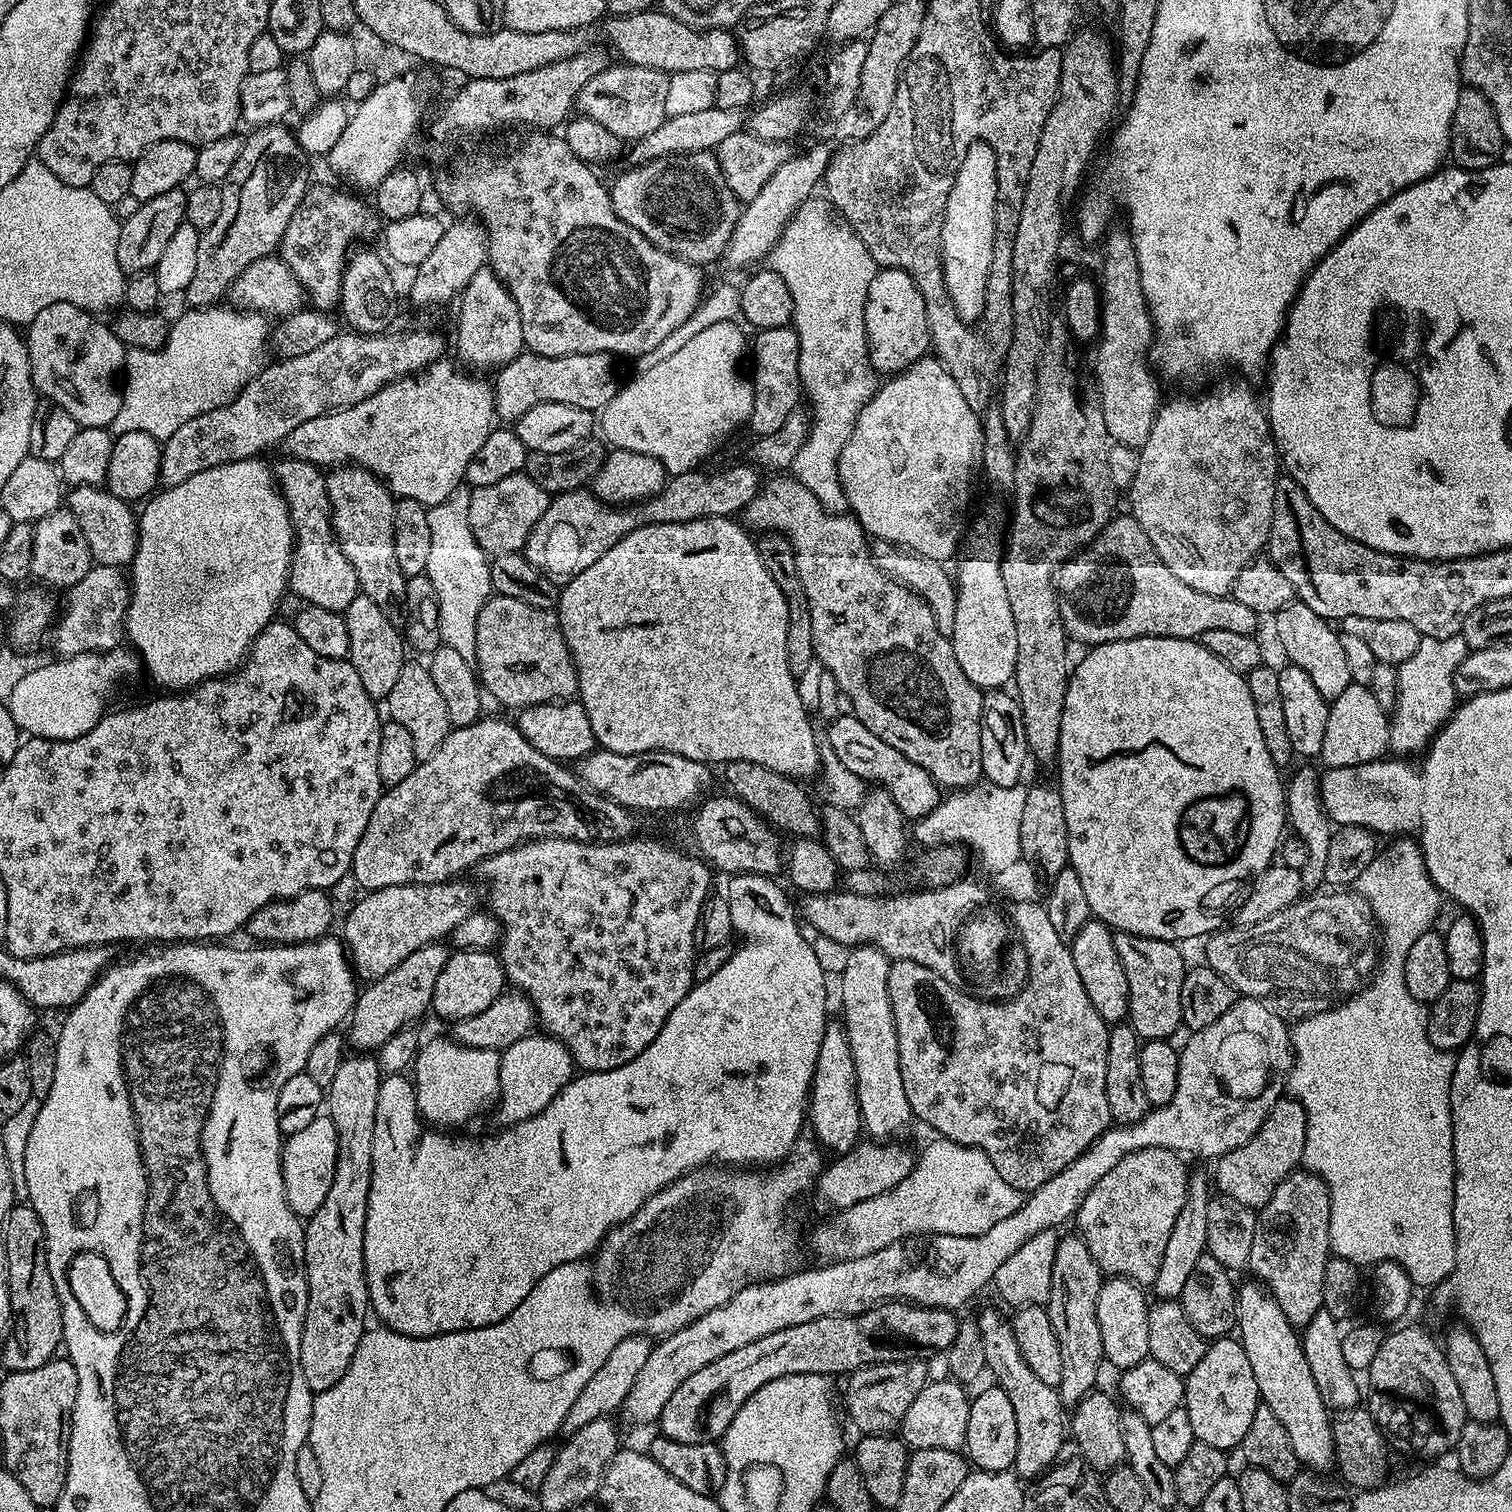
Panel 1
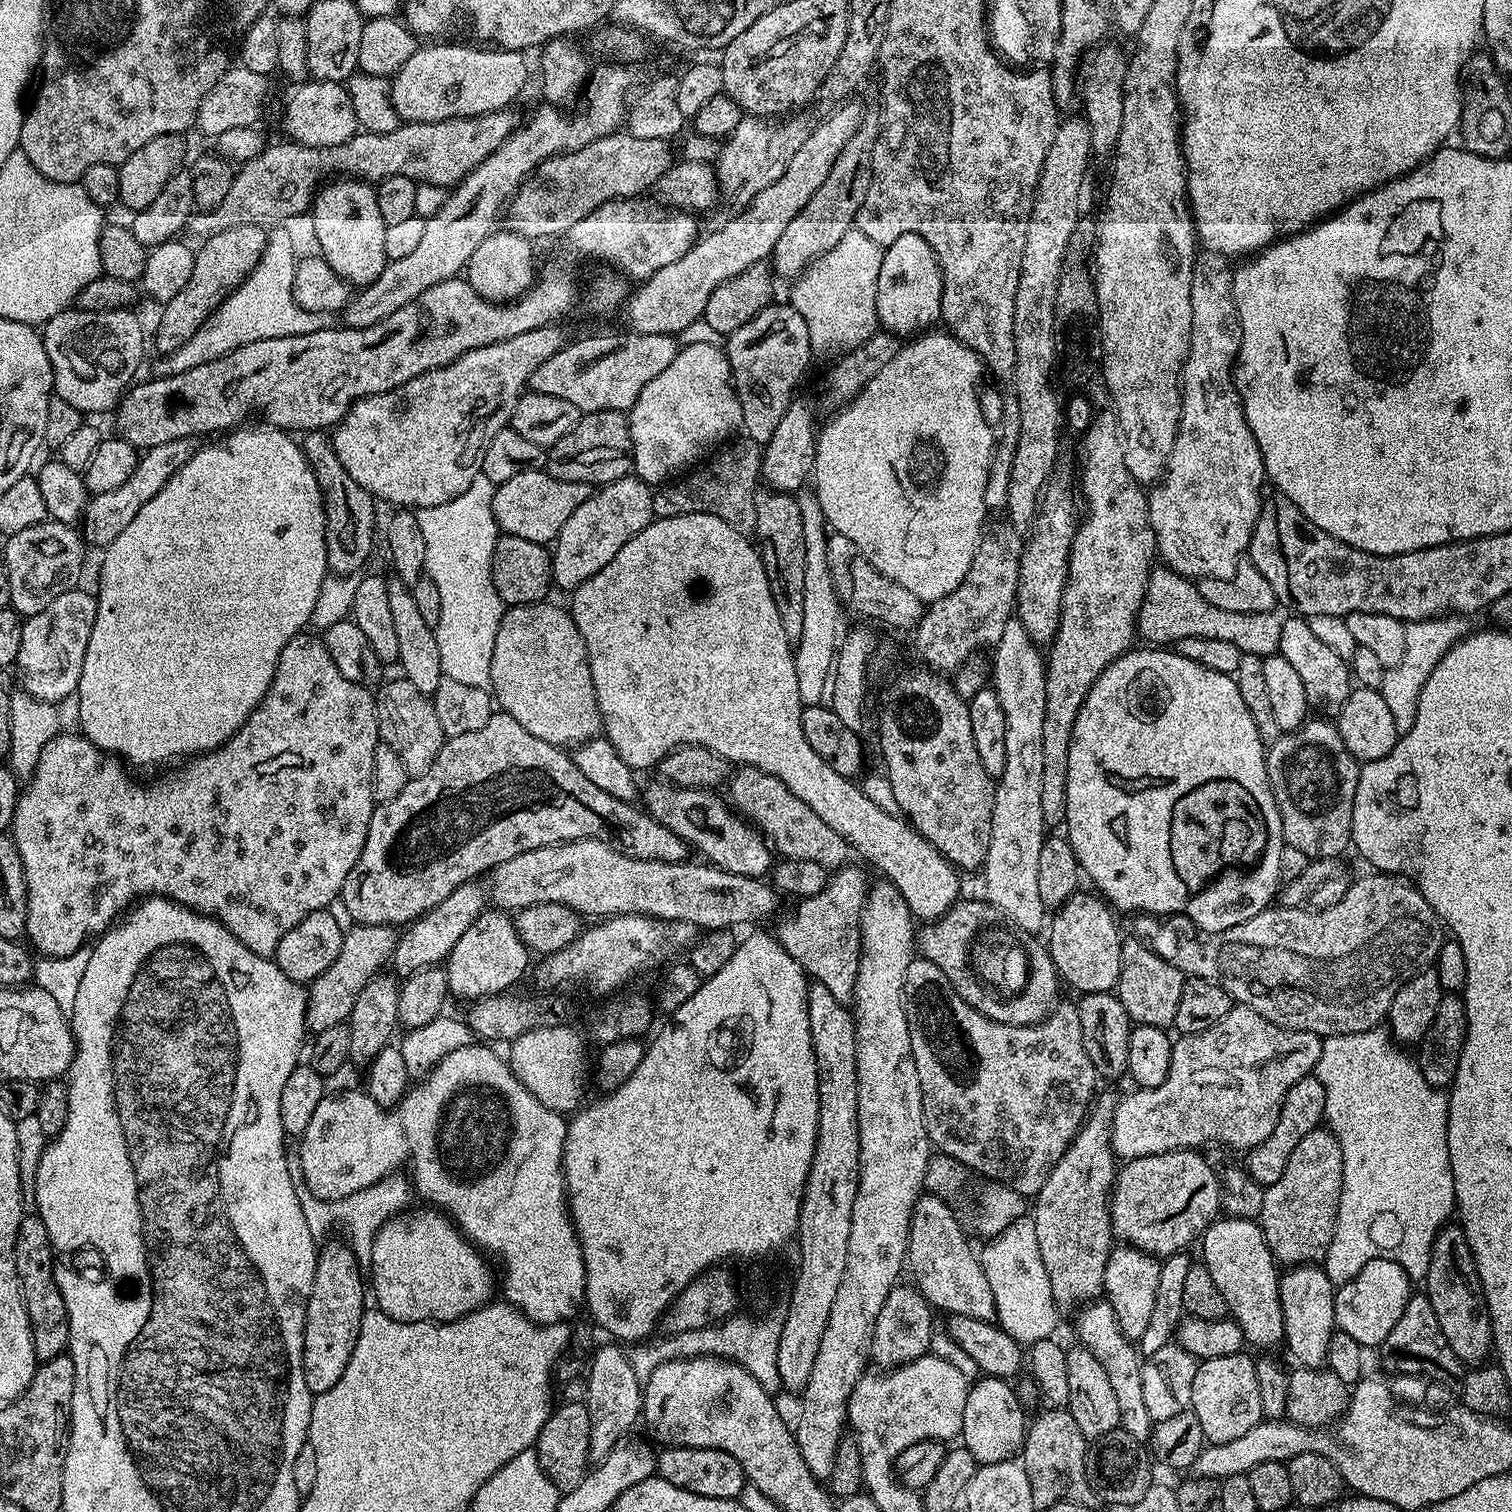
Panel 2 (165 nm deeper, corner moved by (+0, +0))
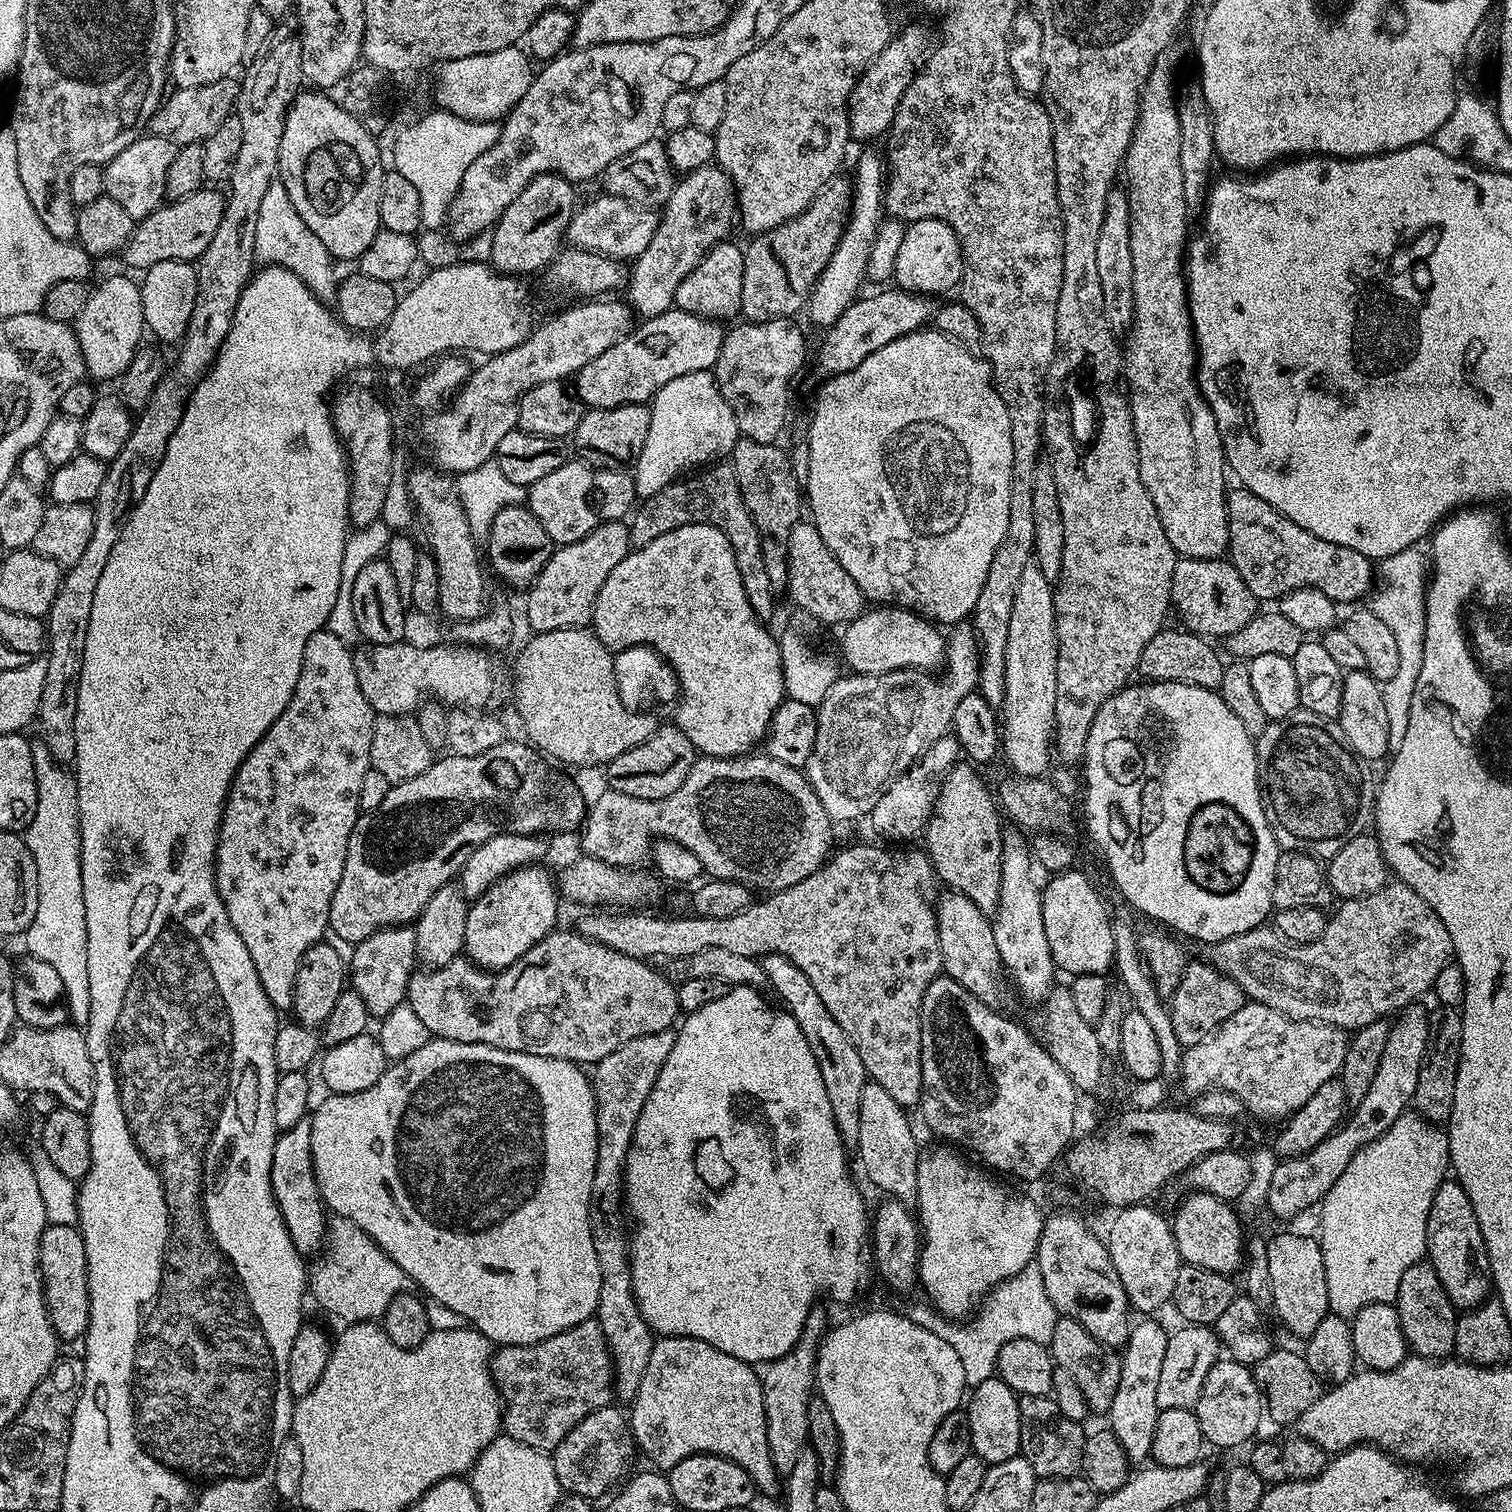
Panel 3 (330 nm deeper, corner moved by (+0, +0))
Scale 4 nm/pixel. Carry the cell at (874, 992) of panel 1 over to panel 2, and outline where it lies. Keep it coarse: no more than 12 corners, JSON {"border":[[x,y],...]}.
{"border":[[892,881],[860,915],[860,1185],[799,1397],[832,1479],[848,1399],[905,1271],[930,1141],[904,1009],[918,936]]}

